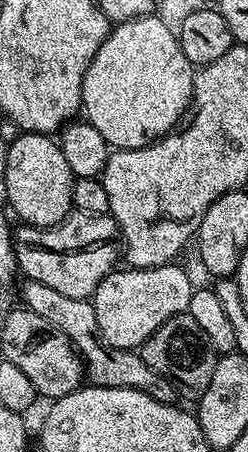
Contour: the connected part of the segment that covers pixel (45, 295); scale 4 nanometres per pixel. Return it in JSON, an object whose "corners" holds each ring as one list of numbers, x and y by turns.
{"corners":[[29,279,23,280,21,283,23,284,21,304,36,315,48,319,48,323,52,323,60,331,64,331,66,338,78,350,89,384,144,391,144,395,152,395,152,399,169,405,175,404,179,400,176,387,172,387,172,383,168,383,168,379,164,379,164,375,156,375,156,371,152,371,152,367,148,367,148,363,144,363,141,352,112,347,98,334,93,300,85,297,72,299,68,295,60,295,60,291,55,291,52,287,44,287,44,283,36,283]]}

